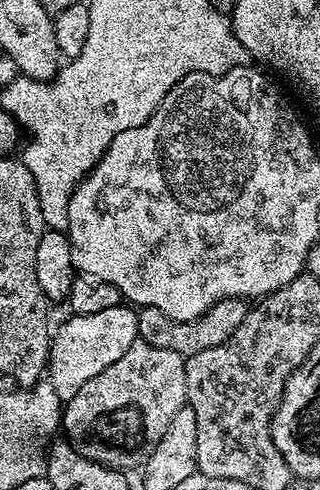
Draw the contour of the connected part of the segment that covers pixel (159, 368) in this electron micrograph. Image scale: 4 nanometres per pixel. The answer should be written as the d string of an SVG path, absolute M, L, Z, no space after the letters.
M141 341L134 343L116 365L110 365L100 373L100 377L92 377L76 397L65 404L62 413L61 430L66 430L65 438L74 444L84 457L113 467L115 471L130 473L133 467L141 468L155 445L168 433L168 425L172 425L172 417L187 406L188 377L186 376L187 356L176 353L172 349L156 349L156 345L148 345Z

